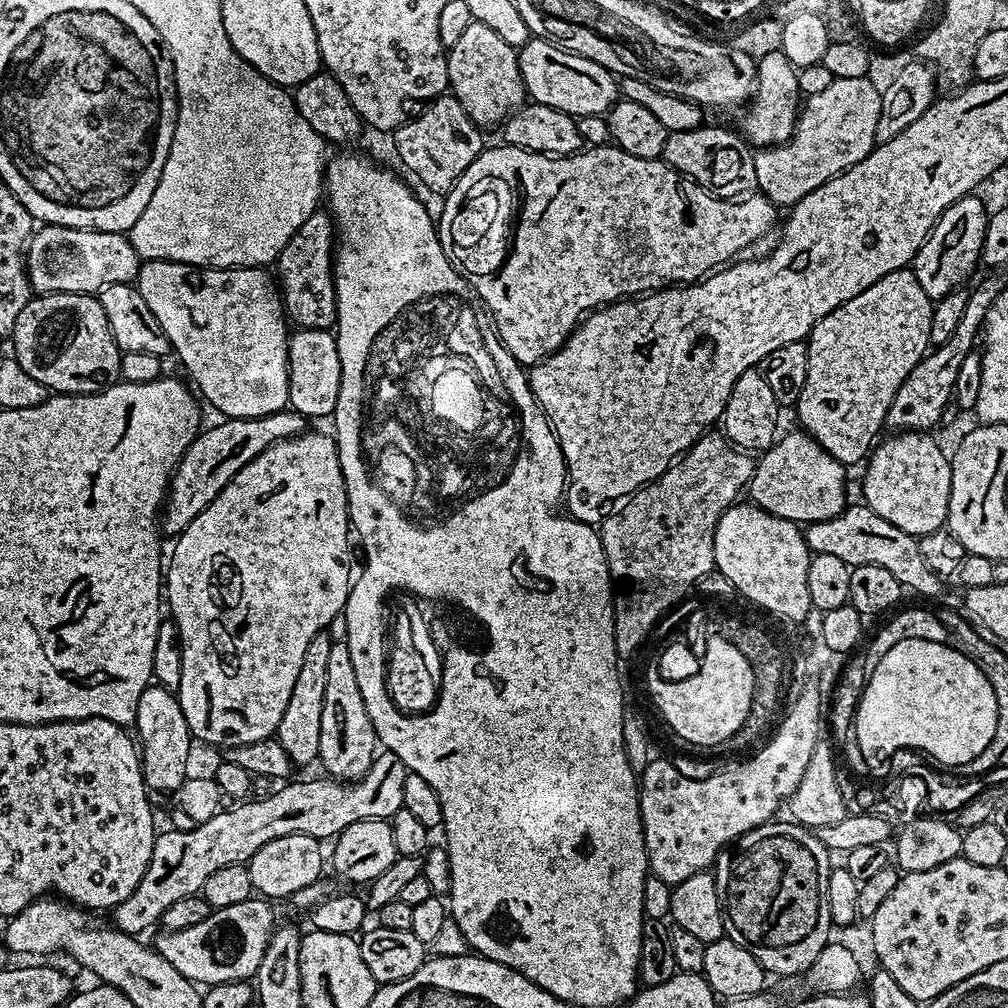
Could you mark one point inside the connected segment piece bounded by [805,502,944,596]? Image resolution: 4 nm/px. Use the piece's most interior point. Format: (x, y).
(859, 536)

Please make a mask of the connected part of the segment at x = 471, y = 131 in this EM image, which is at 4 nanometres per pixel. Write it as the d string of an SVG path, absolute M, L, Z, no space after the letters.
M451 94L436 97L423 111L413 115L394 132L396 152L400 155L401 162L430 191L440 192L439 194L447 194L458 182L458 178L466 174L470 162L474 162L474 158L478 158L484 151L486 141L480 135L481 129Z

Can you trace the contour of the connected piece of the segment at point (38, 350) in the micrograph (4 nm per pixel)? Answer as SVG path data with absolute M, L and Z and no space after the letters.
M46 292L33 295L22 306L18 322L10 337L14 359L20 363L26 374L38 378L49 390L56 394L83 394L101 392L103 388L120 380L119 346L114 342L110 322L106 322L106 310L102 310L99 299L87 292Z

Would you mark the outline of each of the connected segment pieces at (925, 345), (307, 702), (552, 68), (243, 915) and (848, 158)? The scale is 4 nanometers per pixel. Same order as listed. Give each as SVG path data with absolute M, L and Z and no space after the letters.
M911 267L899 268L882 278L878 278L878 282L874 282L874 286L862 290L862 294L850 298L850 302L846 302L830 314L826 314L826 318L818 321L813 326L812 333L806 337L808 353L810 354L810 370L806 370L806 386L802 386L802 394L796 405L794 405L794 412L796 412L797 418L800 419L799 427L807 432L809 436L814 437L822 446L822 450L829 452L840 464L851 466L851 464L858 463L860 459L861 463L871 453L874 441L881 435L881 433L879 434L880 427L882 429L885 427L888 411L894 402L894 396L898 394L898 386L902 386L902 382L906 382L910 370L914 370L914 366L918 366L920 359L929 351L933 303L926 294L926 290L922 290L922 282L918 282L918 278L912 273Z
M327 631L310 638L310 646L306 646L306 658L302 658L302 666L298 669L298 679L294 682L294 690L290 693L290 703L286 705L286 714L282 714L282 722L278 722L275 739L279 740L282 750L292 760L293 765L308 764L320 754L318 738L322 722L322 694L326 690L326 669L328 655L333 637Z
M533 38L519 49L520 73L524 79L524 91L535 103L545 104L551 108L562 110L571 116L604 116L608 109L618 99L618 80L607 68L603 68L598 62L590 62L590 58L582 58L573 52L566 52L555 44Z
M250 898L246 902L237 902L235 906L222 906L213 910L206 918L202 918L198 926L188 926L186 930L173 932L161 931L160 937L154 941L155 950L166 958L166 962L170 962L170 966L174 966L174 970L178 970L178 974L200 986L235 980L251 981L262 963L267 944L271 942L271 936L278 924L276 912L268 904L271 903L267 899Z
M867 77L834 78L819 94L805 99L792 136L783 144L761 147L754 155L754 174L759 195L771 204L791 206L806 194L853 168L876 147L876 124L882 94Z

